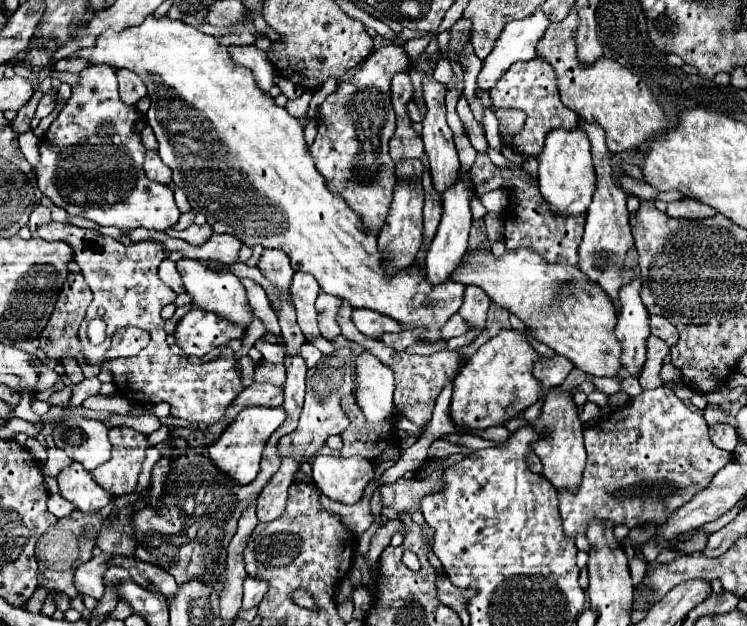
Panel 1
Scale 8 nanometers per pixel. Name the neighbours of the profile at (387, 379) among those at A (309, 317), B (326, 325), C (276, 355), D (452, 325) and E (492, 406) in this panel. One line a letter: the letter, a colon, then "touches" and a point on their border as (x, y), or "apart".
A: apart
B: apart
C: apart
D: apart
E: apart

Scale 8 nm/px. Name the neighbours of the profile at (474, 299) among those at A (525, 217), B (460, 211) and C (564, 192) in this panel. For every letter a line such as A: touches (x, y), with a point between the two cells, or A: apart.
A: apart
B: apart
C: apart

